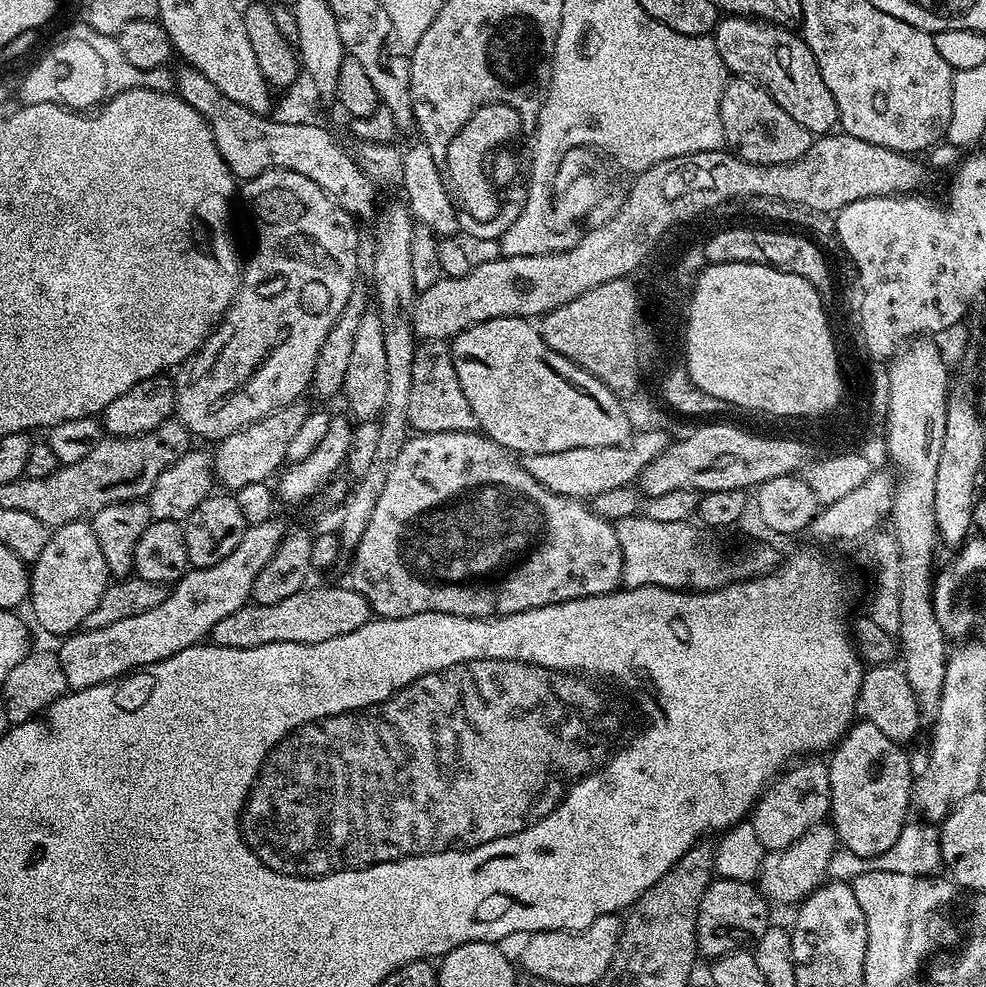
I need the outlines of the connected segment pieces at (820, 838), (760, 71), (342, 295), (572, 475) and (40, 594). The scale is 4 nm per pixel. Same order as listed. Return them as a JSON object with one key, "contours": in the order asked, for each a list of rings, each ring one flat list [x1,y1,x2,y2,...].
{"contours":[[[817,826,802,837,798,843,784,849,782,852,771,853,765,859,758,877,758,887,764,894,764,899,776,904,799,905,825,883,828,867,832,864,832,855,838,849,836,829,832,826]],[[725,15,717,24,714,39,718,46,718,54,722,54,724,66,733,77,743,78,759,84,772,97,798,126,802,126,806,131,813,134,828,134,839,125,840,115,838,106,834,102,834,94,826,90,826,82,822,82,822,74,818,70,818,62,814,62,814,54,810,46,806,46,803,35,796,36,784,26,769,24,762,20,749,18,746,16]],[[275,168,269,172,258,174,258,178,243,181,242,196,248,203,248,212,252,215,252,228,256,231,256,249,252,257,247,257,242,268,242,283,240,291,236,293,236,299,232,307,224,314,222,323,215,329,213,335,209,336,198,359,195,361,196,369,188,376,188,381,178,392,178,419,193,437,201,436,204,440,219,442,225,440,230,434,241,432,251,424,258,423,262,418,279,412,287,404,295,404,301,399,300,395,309,391,312,383,312,376,316,372,316,363,320,352,324,349,330,330,341,316,345,315,348,299,352,296,352,287,356,284,356,271,360,268,360,236,356,233,357,221,342,206,338,206,330,199,322,189,310,178,302,178,302,174,294,174,290,170]],[[645,432,639,437,641,440,637,439,631,446,579,448,578,450,562,450,554,454,536,454,524,456,522,463,524,469,538,483,546,486,546,490,588,502,606,491,635,485,641,479,645,469,665,451,664,438,666,438,664,432]],[[75,520,66,526,55,529,49,537,46,550,42,550,42,558,34,561,30,572,30,605,36,620,52,636,67,637,75,633,88,619,106,594,110,583,110,573,106,558,102,554,102,546,94,534,91,523]]]}

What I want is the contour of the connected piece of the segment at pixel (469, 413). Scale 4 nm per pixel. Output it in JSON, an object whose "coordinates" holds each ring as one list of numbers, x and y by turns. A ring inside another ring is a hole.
{"coordinates":[[443,340,421,343,413,358,413,386,409,416,417,433,475,432,478,428,476,412,462,390,456,373,456,362,451,347]]}

